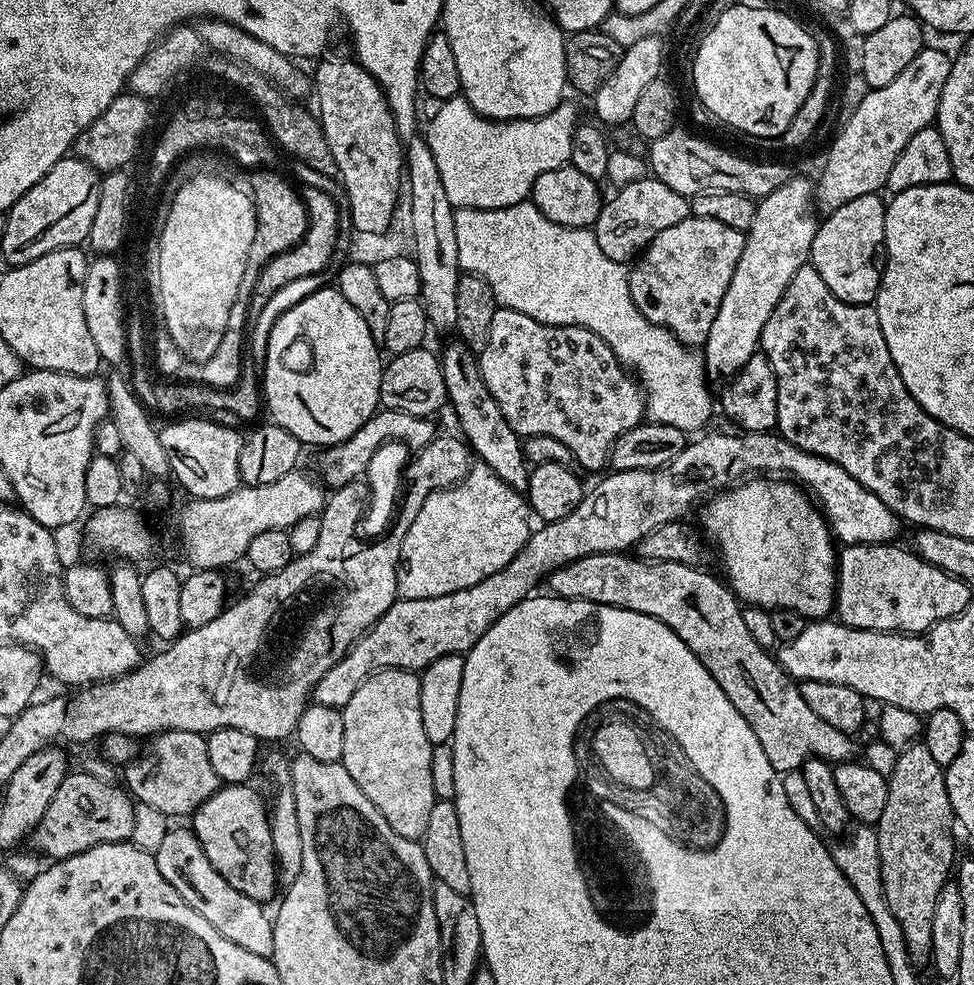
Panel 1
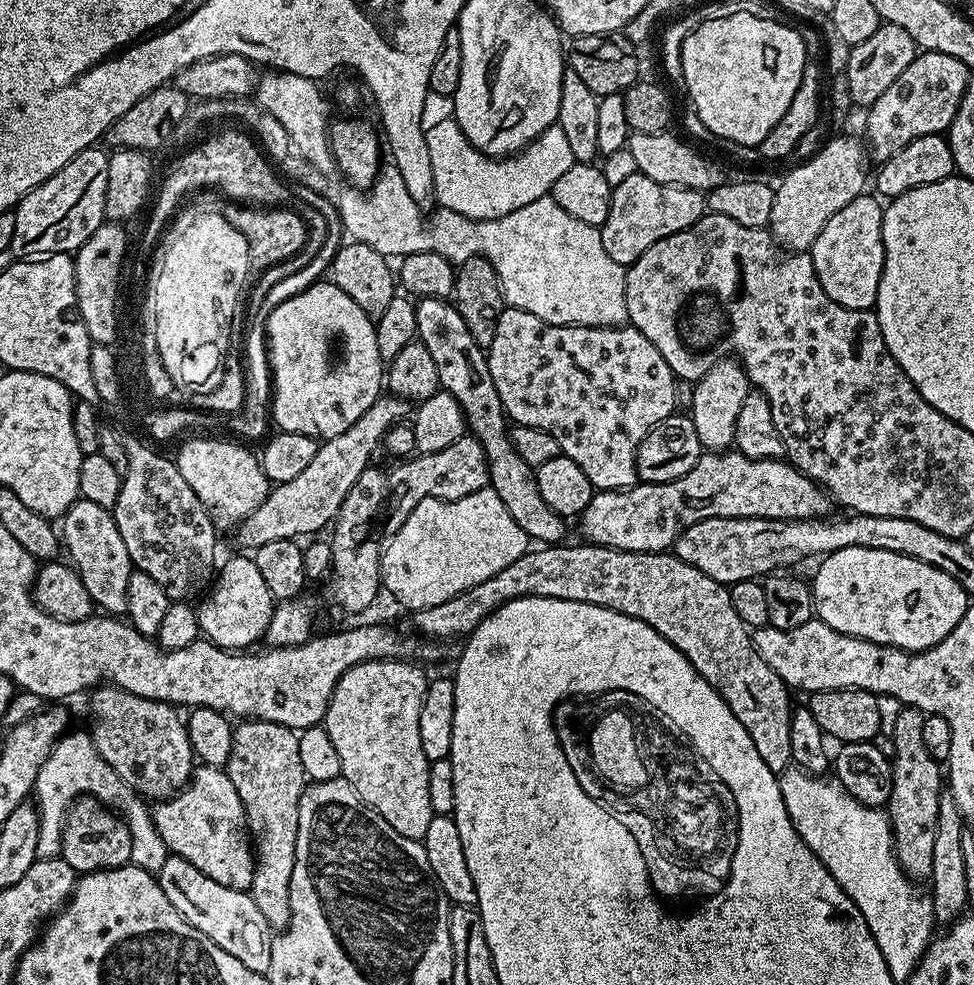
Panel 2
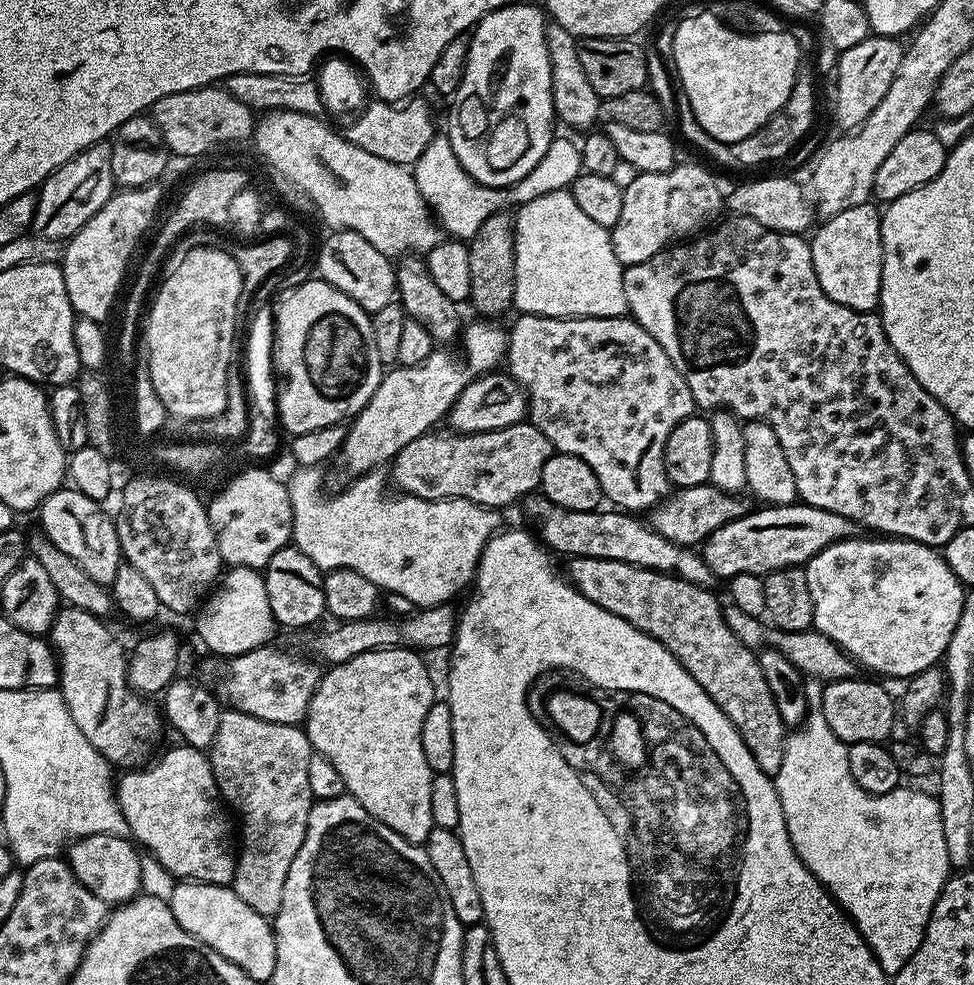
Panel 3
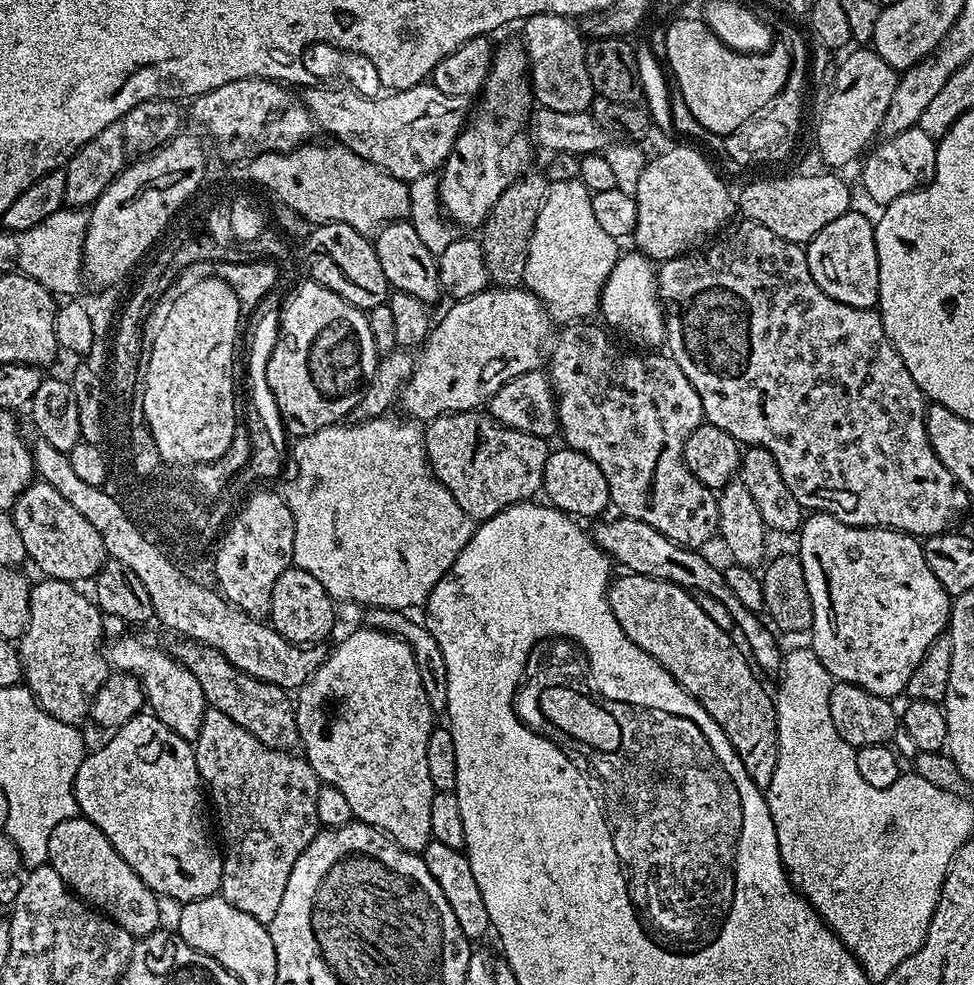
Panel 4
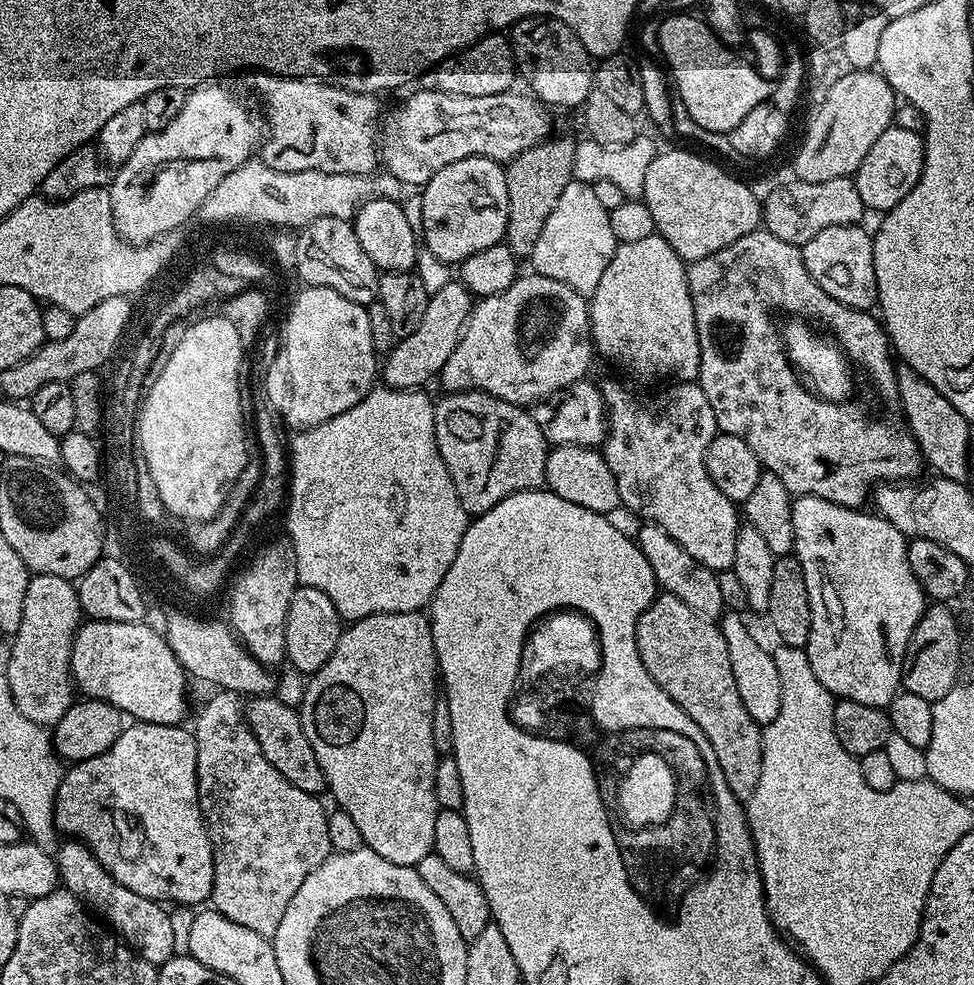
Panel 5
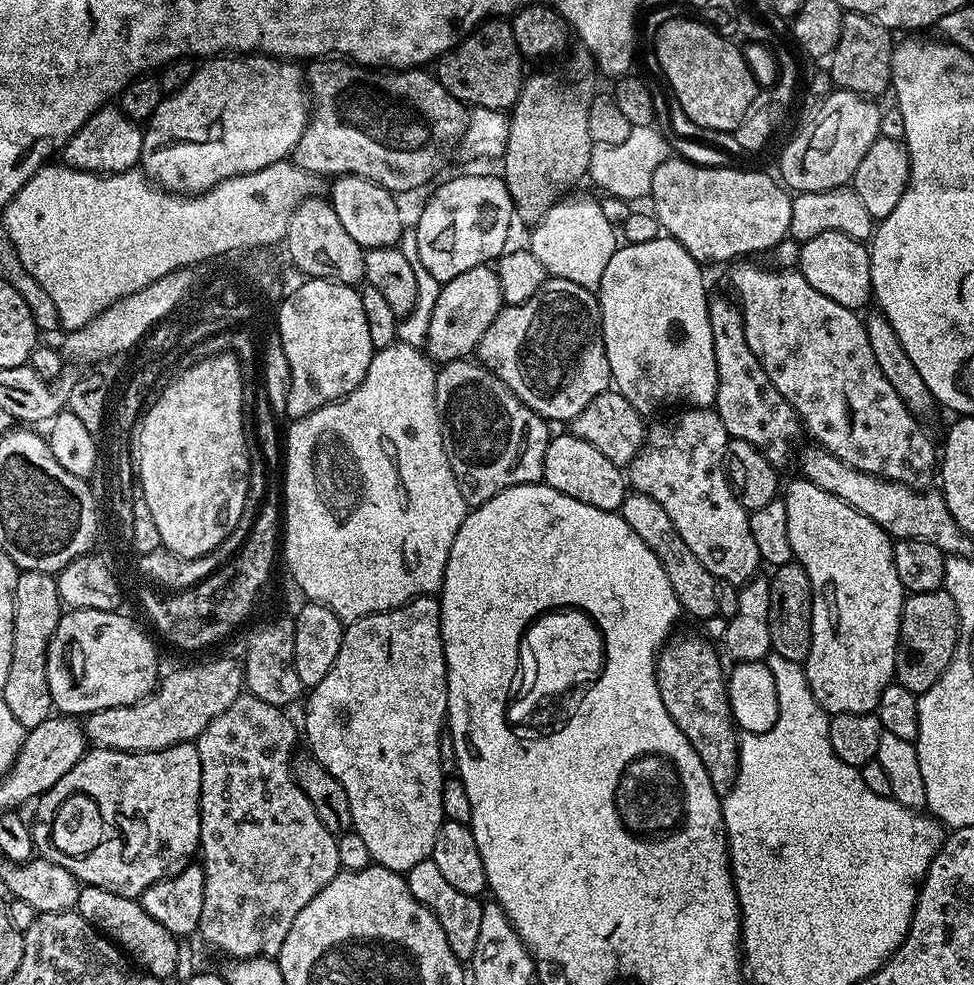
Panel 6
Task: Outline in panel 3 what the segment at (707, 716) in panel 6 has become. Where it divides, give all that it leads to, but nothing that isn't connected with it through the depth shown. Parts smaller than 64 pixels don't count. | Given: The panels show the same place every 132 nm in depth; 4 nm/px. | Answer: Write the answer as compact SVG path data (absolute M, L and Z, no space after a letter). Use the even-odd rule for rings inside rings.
M574 556L567 564L567 579L587 600L602 606L602 610L630 622L630 626L642 630L650 638L662 642L662 646L666 646L666 650L670 650L674 658L678 658L678 662L688 671L690 678L694 678L694 682L698 682L698 686L702 686L702 690L706 690L706 694L714 698L722 714L730 718L742 742L746 742L750 754L754 754L754 762L758 762L758 766L767 776L775 778L782 766L786 729L782 717L778 714L778 706L774 706L774 694L770 694L766 678L762 678L762 666L758 666L756 661L757 653L742 646L742 642L734 638L734 630L726 626L724 609L721 601L716 601L715 591L680 580L665 572L639 568L626 562L614 562L610 558Z

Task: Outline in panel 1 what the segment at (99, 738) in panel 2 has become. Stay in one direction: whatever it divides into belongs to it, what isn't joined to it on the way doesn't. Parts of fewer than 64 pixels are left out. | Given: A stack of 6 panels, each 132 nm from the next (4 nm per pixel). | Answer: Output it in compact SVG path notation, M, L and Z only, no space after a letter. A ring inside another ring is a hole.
M190 730L157 732L145 744L148 745L145 748L143 745L136 759L123 769L123 783L137 801L154 806L167 818L191 817L202 806L202 802L206 802L206 798L222 787L218 774L214 774L210 754L206 751L206 739L201 733Z

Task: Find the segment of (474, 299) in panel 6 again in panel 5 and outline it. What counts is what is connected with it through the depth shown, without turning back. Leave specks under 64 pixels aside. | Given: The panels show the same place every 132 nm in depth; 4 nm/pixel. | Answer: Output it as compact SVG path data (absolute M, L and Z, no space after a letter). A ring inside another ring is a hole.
M449 282L442 290L431 293L426 306L426 314L422 314L422 323L414 329L414 334L397 339L395 348L382 360L382 380L389 388L410 388L420 390L427 380L435 381L440 375L442 366L454 354L454 346L458 346L464 327L468 324L468 316L472 313L474 297L465 284Z

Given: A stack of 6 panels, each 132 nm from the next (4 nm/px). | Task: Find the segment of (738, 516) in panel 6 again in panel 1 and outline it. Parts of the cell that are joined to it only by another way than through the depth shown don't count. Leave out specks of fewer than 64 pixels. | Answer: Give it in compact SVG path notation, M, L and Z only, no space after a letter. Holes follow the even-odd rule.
M497 307L494 319L490 321L490 339L486 342L486 350L482 350L478 354L478 363L480 377L486 382L486 390L490 390L490 394L494 394L494 402L498 402L498 410L502 410L502 414L506 414L506 422L510 422L510 426L518 435L522 438L529 436L558 438L558 442L562 442L562 446L566 446L566 450L570 450L573 461L577 465L580 463L588 472L597 471L596 473L599 473L601 471L599 468L608 464L608 455L612 452L614 442L618 438L622 438L622 434L626 434L626 430L638 426L645 419L644 390L640 381L620 363L614 350L610 350L610 346L606 346L606 342L602 342L602 338L598 338L598 334L585 328L579 328L576 324L543 324L518 310Z

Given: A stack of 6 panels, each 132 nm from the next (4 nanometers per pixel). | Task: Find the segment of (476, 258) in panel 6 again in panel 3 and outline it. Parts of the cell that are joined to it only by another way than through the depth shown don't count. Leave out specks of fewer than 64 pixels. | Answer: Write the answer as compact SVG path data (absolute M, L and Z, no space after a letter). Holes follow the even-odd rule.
M514 2L510 6L499 8L490 14L486 14L474 25L471 29L468 42L466 70L462 74L462 82L458 86L458 90L450 98L449 104L452 105L448 108L448 129L446 129L450 146L462 166L462 170L466 170L466 174L470 174L470 178L474 178L491 188L509 188L514 182L526 178L526 174L530 174L530 170L534 170L534 166L538 166L538 161L541 160L542 154L546 154L546 150L554 138L552 124L555 125L557 119L556 111L554 110L554 98L552 97L550 54L546 50L546 30L548 29L548 24L546 23L545 9L539 3L536 4L520 4L520 2Z

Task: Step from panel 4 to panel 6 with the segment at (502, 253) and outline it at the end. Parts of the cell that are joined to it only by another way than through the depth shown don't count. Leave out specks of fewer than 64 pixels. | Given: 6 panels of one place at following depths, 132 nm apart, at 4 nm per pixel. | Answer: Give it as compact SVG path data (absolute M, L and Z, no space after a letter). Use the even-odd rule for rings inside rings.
M576 46L570 52L560 58L565 60L557 59L552 62L557 64L533 76L531 73L521 83L520 96L510 109L510 138L502 157L502 179L510 190L515 215L519 219L521 216L528 226L539 224L541 218L560 203L567 188L587 177L590 166L593 145L590 102L598 95L598 69L587 48Z

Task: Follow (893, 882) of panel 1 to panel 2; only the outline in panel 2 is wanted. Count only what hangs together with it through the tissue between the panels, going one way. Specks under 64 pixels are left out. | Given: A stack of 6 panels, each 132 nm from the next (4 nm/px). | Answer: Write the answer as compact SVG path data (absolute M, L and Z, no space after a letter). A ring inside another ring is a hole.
M904 706L895 719L895 729L892 738L895 753L892 758L894 770L894 790L890 794L886 811L892 822L894 839L896 841L896 855L900 858L900 866L917 882L924 882L931 877L934 866L934 834L938 830L938 806L940 797L946 788L946 776L942 771L941 761L934 759L930 750L926 750L926 741L922 734L925 712L917 708Z

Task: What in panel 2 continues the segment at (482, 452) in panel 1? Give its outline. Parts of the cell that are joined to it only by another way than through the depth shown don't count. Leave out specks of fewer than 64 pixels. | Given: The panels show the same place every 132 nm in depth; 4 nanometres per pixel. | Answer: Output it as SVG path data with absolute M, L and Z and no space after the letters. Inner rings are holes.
M425 296L415 301L418 314L418 342L430 350L434 357L434 367L438 369L441 389L460 404L464 411L464 422L467 431L476 437L488 459L488 482L502 498L506 510L510 510L510 518L522 526L522 530L533 541L544 546L559 544L568 532L565 517L559 516L538 494L536 473L518 454L512 441L510 421L502 406L502 398L498 398L498 390L494 390L494 378L490 378L490 366L485 349L474 342L466 322L462 322L462 314L458 314L455 303L451 299L439 300L433 296Z

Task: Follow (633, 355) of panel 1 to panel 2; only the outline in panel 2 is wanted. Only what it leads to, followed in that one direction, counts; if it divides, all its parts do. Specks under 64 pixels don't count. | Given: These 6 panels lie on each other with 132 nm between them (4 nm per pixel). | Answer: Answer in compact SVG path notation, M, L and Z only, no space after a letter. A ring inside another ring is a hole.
M381 167L380 175L367 191L351 186L345 189L340 198L338 197L341 222L345 233L357 244L370 246L378 250L378 254L389 258L403 258L423 252L442 254L442 258L446 258L454 266L466 262L466 258L481 256L498 270L504 302L509 308L538 314L538 318L551 324L581 324L587 328L611 328L628 324L624 297L625 265L614 262L614 258L606 254L602 247L600 229L586 222L578 222L578 218L566 214L566 210L562 210L562 206L554 202L551 194L493 220L466 218L466 214L458 214L458 210L437 207L427 213L427 224L424 221L425 209L420 208L414 198L410 198L410 193L402 182L402 174L398 174L396 168Z

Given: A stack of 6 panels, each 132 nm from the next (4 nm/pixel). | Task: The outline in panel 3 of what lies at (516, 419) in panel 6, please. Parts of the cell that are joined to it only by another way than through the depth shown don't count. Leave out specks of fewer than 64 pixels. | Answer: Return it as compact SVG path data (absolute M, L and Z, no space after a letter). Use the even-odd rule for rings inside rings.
M531 422L506 426L493 432L475 432L461 436L451 431L433 430L425 436L414 438L410 446L402 450L390 462L390 480L397 484L401 493L417 496L423 500L469 500L484 508L504 510L507 504L521 501L525 496L535 493L540 487L542 466L554 454L552 443Z

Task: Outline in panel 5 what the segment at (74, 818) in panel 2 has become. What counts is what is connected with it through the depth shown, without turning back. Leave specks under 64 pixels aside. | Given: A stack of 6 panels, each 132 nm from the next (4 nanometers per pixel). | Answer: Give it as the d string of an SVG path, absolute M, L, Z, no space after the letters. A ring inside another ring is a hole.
M75 838L65 839L59 845L54 859L59 883L67 891L76 895L81 904L87 906L93 913L101 912L105 916L103 919L119 933L124 943L137 956L141 956L146 962L157 966L172 959L174 950L173 927L169 909L163 903L150 898L142 898L142 894L134 894L134 890L126 890L126 886L118 883L101 866L96 855Z

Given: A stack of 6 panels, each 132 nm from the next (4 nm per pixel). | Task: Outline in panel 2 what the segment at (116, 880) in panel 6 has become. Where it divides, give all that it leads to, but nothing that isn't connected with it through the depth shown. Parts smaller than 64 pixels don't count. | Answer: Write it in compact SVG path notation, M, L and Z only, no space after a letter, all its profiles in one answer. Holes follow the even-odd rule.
M209 764L193 767L192 777L183 789L168 799L159 801L151 809L154 826L158 834L173 856L186 858L190 866L202 870L206 878L214 878L214 882L222 882L222 886L233 888L239 892L248 892L254 882L256 857L248 834L248 819L242 806L242 798L238 798L238 790L234 790L234 782L230 782L224 768L215 768Z

